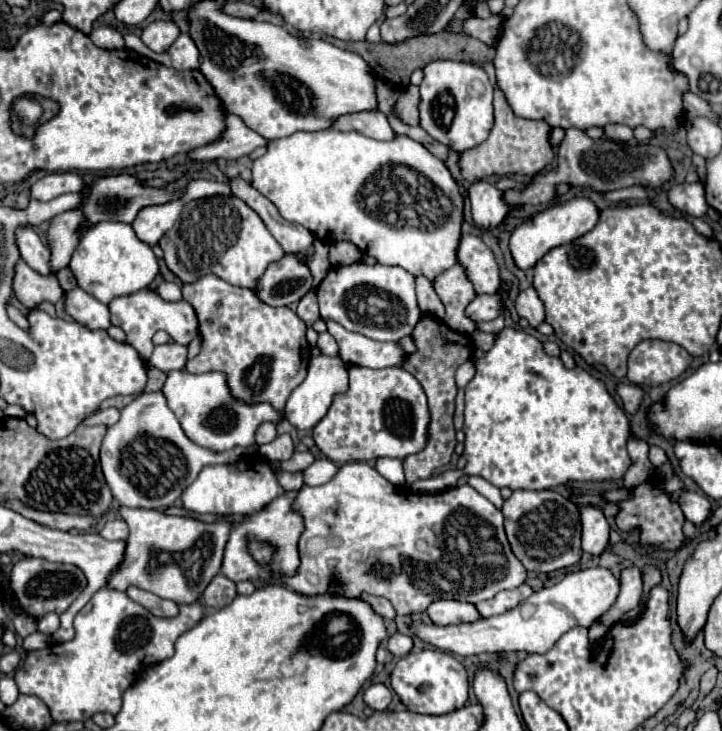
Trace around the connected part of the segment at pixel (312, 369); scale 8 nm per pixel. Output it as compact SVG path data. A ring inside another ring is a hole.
M327 355L311 357L305 381L299 387L295 387L295 391L287 399L285 417L299 431L311 431L325 417L335 395L341 395L341 393L347 393L347 391L349 391L349 369L341 361L341 357L327 357Z

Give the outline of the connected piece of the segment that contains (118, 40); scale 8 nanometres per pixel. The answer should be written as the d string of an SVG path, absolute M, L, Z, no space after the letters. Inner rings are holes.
M101 25L97 29L93 29L89 33L91 41L97 45L97 47L103 47L103 49L123 49L125 47L125 39L123 35L113 29L113 27L107 27L107 25Z

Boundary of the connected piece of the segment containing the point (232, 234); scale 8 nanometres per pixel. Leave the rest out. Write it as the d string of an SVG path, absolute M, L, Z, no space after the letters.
M205 197L183 205L177 223L161 237L163 259L167 267L183 281L195 283L199 277L217 275L223 281L255 289L269 263L279 261L285 253L267 231L259 215L239 197Z

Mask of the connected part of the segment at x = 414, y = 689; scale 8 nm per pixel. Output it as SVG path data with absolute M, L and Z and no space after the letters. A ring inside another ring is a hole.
M419 651L399 659L391 671L391 687L409 711L421 715L447 715L461 709L469 697L465 667L453 655L443 651Z

